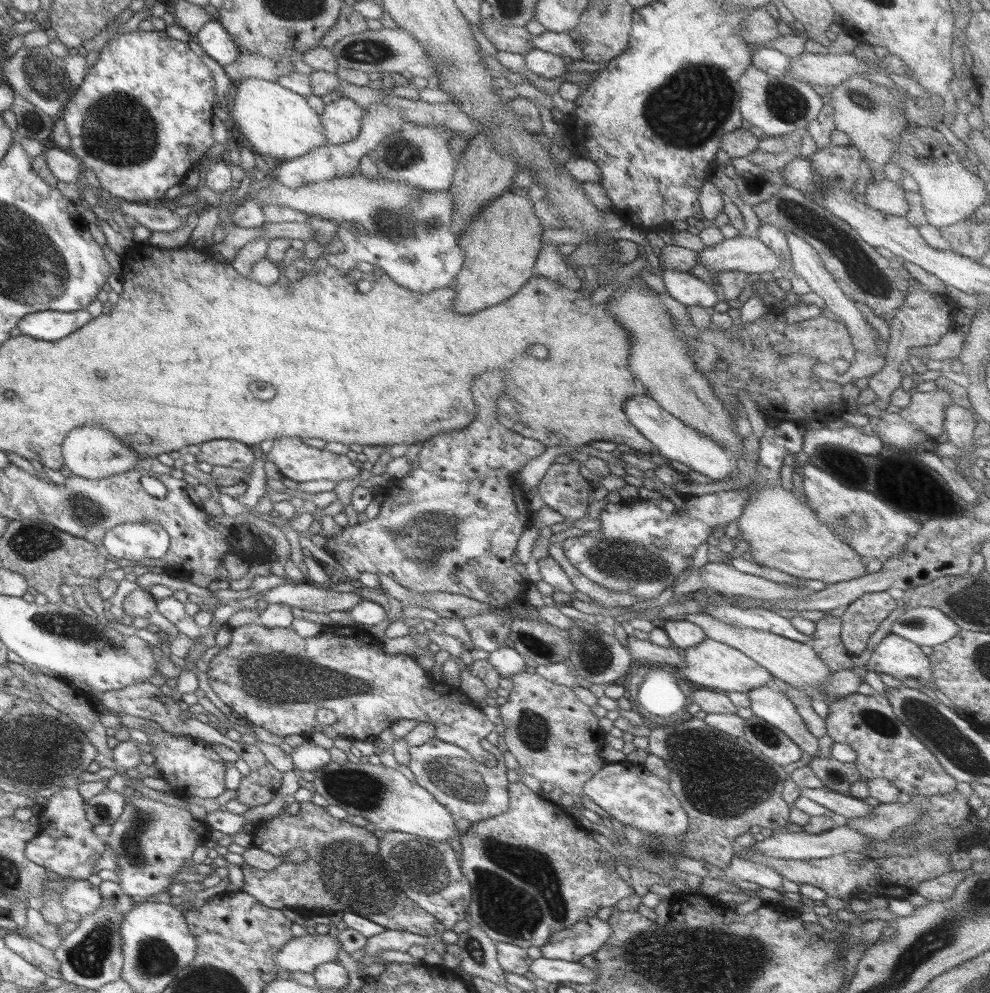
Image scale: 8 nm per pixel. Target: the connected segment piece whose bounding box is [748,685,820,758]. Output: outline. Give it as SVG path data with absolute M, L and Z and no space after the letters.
M771 685L754 688L748 693L748 699L754 715L779 728L797 744L804 755L818 758L820 754L818 739L808 730L788 696Z

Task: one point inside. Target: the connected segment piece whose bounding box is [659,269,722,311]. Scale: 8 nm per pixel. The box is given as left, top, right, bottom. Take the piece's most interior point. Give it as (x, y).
(688, 290)

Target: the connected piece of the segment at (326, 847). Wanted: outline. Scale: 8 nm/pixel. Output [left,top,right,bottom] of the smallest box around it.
[240,801,440,939]

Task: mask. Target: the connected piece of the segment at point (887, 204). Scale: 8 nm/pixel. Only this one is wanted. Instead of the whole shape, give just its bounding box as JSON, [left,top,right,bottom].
[861,179,909,217]

